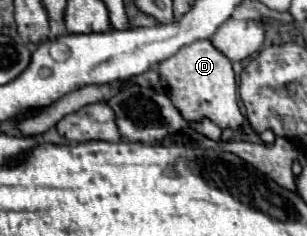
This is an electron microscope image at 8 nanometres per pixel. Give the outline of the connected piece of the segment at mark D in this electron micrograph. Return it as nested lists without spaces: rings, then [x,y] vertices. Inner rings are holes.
[[[196,40],[180,48],[172,58],[160,64],[158,72],[168,82],[170,100],[186,120],[198,120],[206,116],[222,130],[240,128],[244,124],[244,116],[236,98],[236,76],[232,62],[210,40]]]

